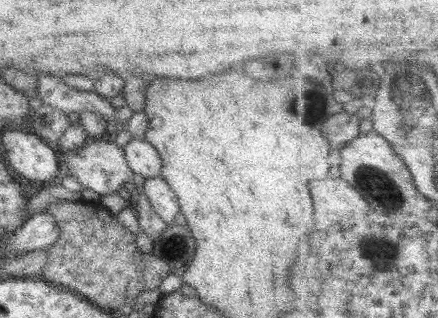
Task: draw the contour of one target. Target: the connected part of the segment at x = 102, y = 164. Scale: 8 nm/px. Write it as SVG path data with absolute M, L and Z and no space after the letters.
M111 136L98 140L90 139L84 148L70 152L67 156L67 168L69 168L69 174L75 176L84 188L89 188L100 195L117 193L117 190L123 188L125 182L133 182L134 179L134 172L128 165L124 148L119 148Z

